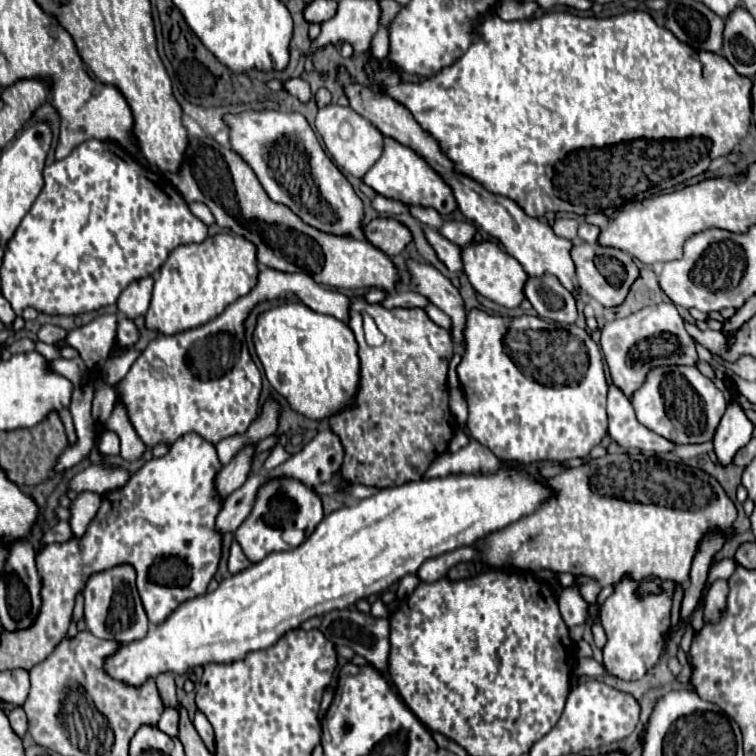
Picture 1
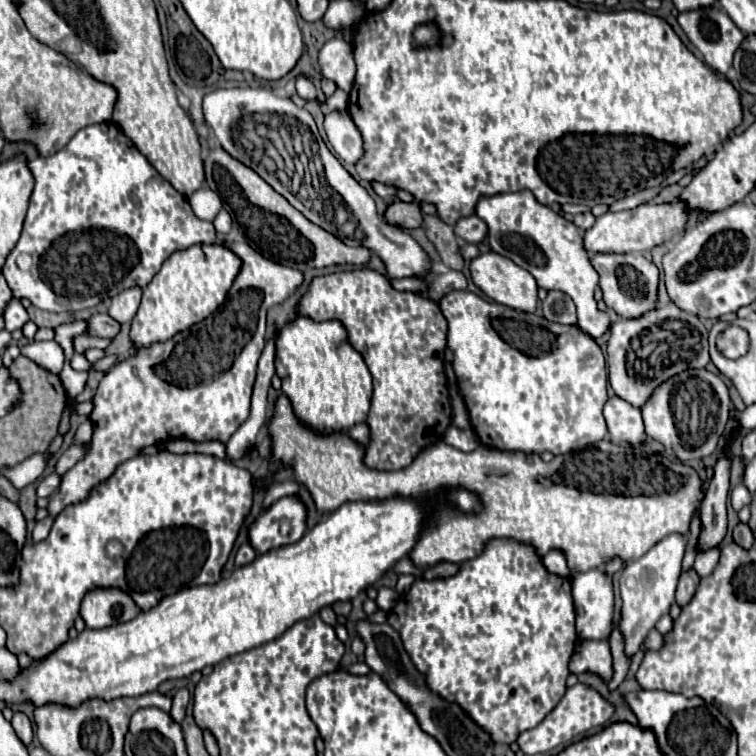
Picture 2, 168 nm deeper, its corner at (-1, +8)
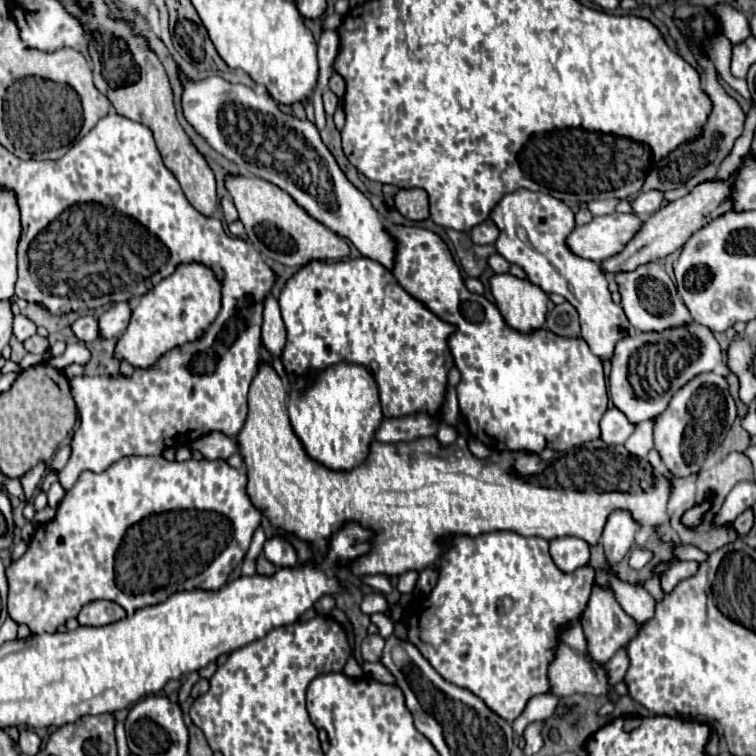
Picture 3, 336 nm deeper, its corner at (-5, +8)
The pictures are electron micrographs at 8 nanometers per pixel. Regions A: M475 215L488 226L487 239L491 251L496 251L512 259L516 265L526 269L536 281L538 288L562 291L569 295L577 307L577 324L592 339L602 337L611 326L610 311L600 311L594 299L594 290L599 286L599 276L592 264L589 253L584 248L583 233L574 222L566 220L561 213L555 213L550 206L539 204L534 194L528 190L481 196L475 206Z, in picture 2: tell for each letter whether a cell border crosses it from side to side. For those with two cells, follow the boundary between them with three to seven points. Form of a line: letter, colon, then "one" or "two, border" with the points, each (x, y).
A: one

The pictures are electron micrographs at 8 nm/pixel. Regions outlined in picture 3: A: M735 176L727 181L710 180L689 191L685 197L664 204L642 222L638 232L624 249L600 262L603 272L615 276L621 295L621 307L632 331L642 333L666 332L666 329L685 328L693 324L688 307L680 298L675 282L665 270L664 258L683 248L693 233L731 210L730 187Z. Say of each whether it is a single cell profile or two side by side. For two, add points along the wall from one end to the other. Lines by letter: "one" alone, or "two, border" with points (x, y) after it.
A: two, border (661, 261), (645, 262), (633, 270), (617, 272), (614, 275)

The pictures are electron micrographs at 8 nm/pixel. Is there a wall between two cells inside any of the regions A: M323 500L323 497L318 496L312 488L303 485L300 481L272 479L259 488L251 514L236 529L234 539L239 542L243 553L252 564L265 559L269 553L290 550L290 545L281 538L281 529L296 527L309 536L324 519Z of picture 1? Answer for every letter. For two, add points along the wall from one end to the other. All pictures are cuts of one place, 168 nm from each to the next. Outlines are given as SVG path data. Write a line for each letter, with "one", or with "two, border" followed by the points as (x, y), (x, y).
A: one

